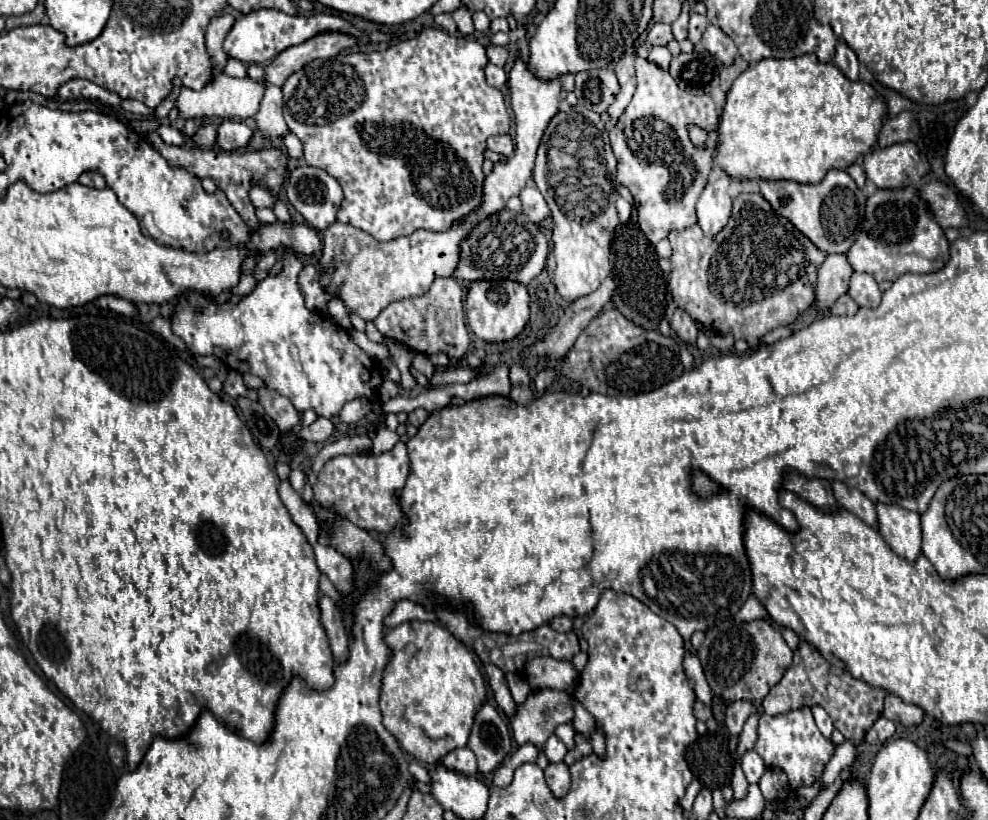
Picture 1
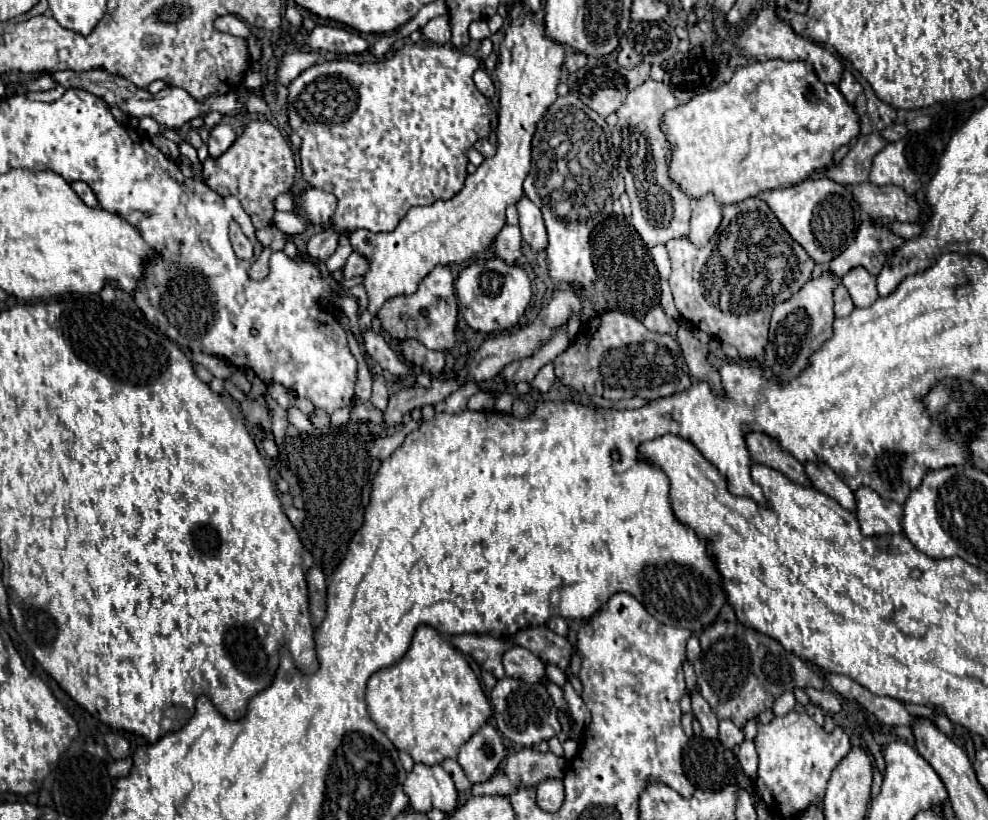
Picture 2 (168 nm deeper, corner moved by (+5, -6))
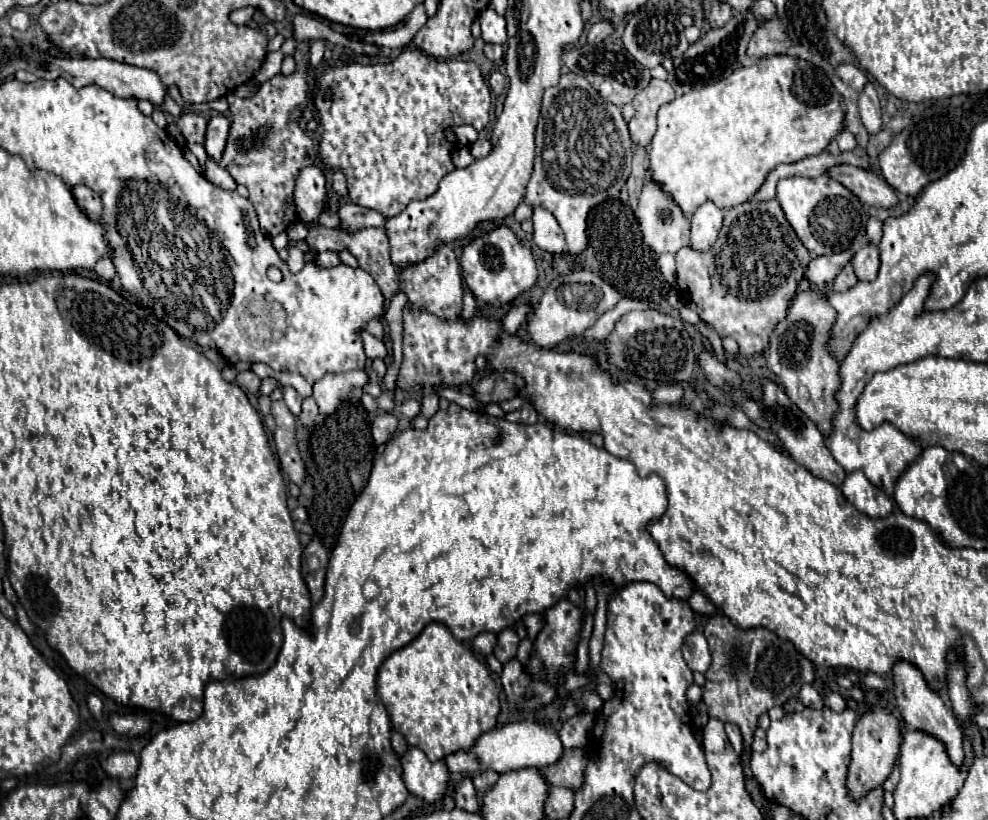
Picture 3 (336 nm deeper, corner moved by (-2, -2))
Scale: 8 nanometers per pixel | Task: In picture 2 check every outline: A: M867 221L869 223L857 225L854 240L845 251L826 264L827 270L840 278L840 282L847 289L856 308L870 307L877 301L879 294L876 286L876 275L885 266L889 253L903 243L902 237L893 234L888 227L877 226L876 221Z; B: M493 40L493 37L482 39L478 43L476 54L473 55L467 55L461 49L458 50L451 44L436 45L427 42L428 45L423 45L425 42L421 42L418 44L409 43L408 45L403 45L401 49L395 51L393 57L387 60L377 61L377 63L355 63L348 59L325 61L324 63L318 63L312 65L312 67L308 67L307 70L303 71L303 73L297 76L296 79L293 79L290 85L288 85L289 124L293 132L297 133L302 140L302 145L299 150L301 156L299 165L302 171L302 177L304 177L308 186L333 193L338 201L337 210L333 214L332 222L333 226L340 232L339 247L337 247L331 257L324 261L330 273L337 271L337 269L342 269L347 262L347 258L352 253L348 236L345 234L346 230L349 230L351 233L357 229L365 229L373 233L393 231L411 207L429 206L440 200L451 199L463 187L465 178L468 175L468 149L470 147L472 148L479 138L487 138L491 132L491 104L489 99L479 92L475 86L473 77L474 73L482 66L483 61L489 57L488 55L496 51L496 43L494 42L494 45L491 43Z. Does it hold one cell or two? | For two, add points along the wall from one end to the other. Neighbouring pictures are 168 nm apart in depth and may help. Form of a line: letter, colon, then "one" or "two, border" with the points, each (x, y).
A: two, border (875, 276), (864, 266), (860, 265), (854, 266), (840, 278)
B: one

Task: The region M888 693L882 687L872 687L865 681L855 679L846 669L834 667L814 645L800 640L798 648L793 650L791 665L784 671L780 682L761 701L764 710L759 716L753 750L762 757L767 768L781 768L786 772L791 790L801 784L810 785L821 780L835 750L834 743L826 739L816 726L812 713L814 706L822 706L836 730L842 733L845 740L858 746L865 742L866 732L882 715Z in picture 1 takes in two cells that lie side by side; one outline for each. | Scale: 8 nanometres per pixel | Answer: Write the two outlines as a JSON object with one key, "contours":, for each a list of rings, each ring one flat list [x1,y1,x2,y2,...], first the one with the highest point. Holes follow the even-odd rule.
{"contours":[[[800,640,798,648,793,650,791,665,761,704,764,707,763,713,770,716,783,715,805,707,813,710,814,706,822,706,831,717,836,730,842,733,845,740,858,746,865,742,866,732,882,715,888,693,882,687,872,687,865,681,855,679,846,669,834,667,820,655,814,645]],[[805,707,783,715,761,714,753,750,762,757,767,768,783,769,788,776,791,790,794,790,798,785,810,785,816,780,821,780,821,775,834,753,835,746,818,730,812,710]]]}

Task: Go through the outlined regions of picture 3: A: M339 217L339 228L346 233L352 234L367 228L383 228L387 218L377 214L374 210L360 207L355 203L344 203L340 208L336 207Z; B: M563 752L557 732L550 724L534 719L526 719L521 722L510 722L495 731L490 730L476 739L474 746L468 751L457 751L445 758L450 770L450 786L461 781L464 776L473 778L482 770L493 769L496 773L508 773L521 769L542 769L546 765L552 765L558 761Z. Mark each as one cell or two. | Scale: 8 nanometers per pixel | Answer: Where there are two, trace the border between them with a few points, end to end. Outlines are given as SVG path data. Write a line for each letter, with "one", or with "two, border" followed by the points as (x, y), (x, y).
A: one
B: one

